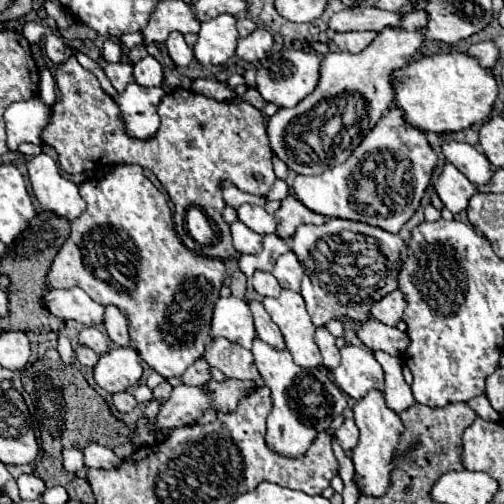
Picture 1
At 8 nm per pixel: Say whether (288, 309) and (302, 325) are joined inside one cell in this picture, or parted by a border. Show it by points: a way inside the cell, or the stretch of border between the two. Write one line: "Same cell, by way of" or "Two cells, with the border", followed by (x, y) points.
Same cell, by way of (293, 320)

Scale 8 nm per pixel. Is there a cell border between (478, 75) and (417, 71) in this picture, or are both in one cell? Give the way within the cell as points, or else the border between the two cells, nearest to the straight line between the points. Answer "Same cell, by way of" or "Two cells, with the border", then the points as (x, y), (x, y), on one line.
Same cell, by way of (434, 83)

